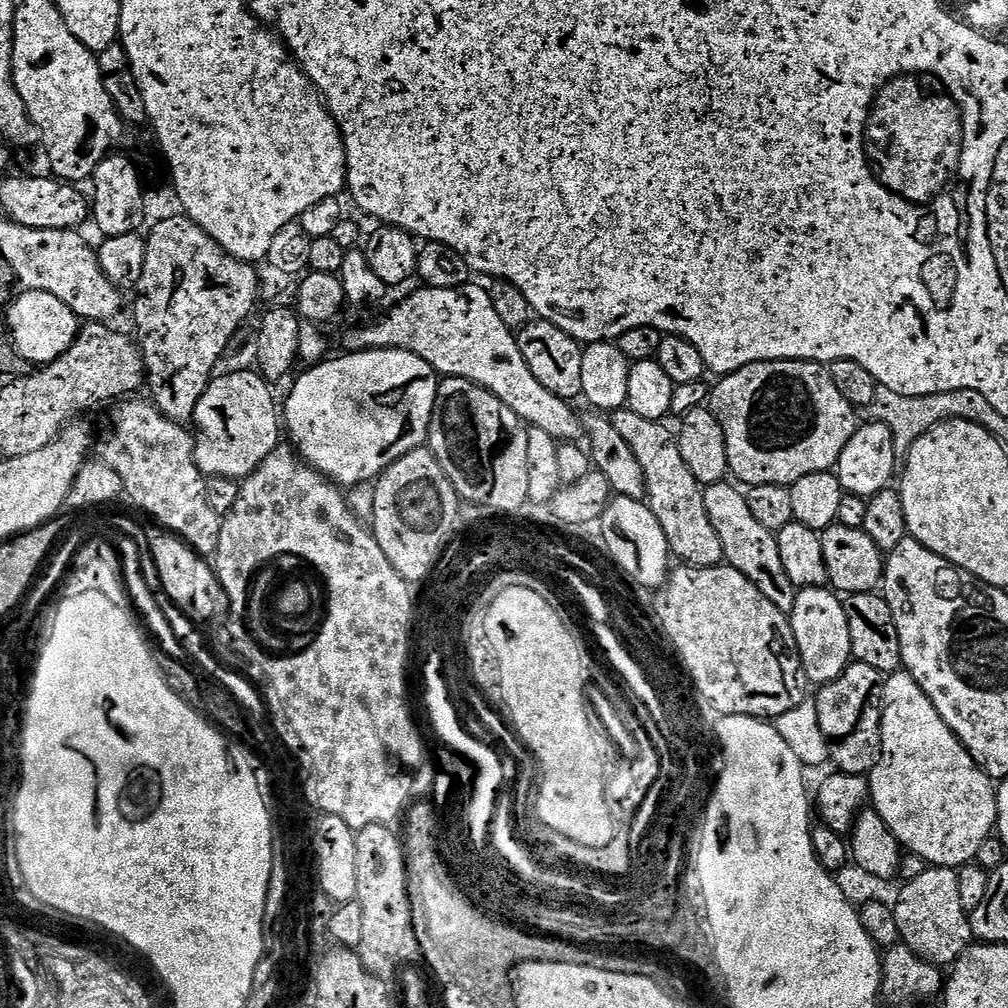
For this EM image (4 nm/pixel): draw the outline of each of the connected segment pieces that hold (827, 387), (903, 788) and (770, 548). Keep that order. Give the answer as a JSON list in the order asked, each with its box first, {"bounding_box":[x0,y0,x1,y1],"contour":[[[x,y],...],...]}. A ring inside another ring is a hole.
[{"bounding_box":[710,360,857,486],"contour":[[[763,360],[747,364],[715,382],[716,389],[710,392],[710,410],[716,415],[724,435],[728,471],[733,477],[736,475],[744,486],[791,486],[798,482],[798,478],[806,478],[806,474],[833,471],[846,442],[850,442],[856,433],[857,409],[838,394],[838,388],[830,382],[827,371],[811,360]]]},{"bounding_box":[868,670,996,870],"contour":[[[900,670],[895,674],[889,675],[883,681],[882,692],[883,688],[884,709],[881,710],[880,717],[878,716],[880,726],[880,759],[876,761],[868,775],[871,807],[874,808],[879,817],[882,818],[882,822],[894,834],[894,838],[899,841],[901,849],[916,855],[925,862],[925,865],[959,870],[969,862],[975,861],[978,847],[993,835],[996,826],[996,788],[993,781],[989,780],[988,775],[976,765],[974,758],[969,754],[968,749],[964,747],[964,743],[948,729],[946,722],[938,714],[938,710],[934,710],[934,706],[928,701],[928,695],[916,685],[914,678],[908,675],[907,671]]]},{"bounding_box":[702,482,797,613],"contour":[[[728,482],[707,485],[703,489],[702,499],[704,513],[708,515],[710,526],[714,528],[722,544],[727,567],[741,572],[781,612],[791,613],[797,589],[782,570],[775,535],[758,526],[758,522],[754,522],[744,496],[736,493]]]}]

